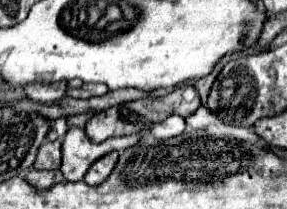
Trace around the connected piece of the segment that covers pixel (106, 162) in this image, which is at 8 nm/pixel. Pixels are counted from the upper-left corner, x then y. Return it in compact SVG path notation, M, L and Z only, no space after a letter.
M118 152L104 154L102 158L98 158L98 160L90 166L90 170L86 172L86 176L84 176L82 180L84 180L86 184L90 184L90 186L104 182L104 180L110 176L110 170L116 166L116 162L118 162Z

